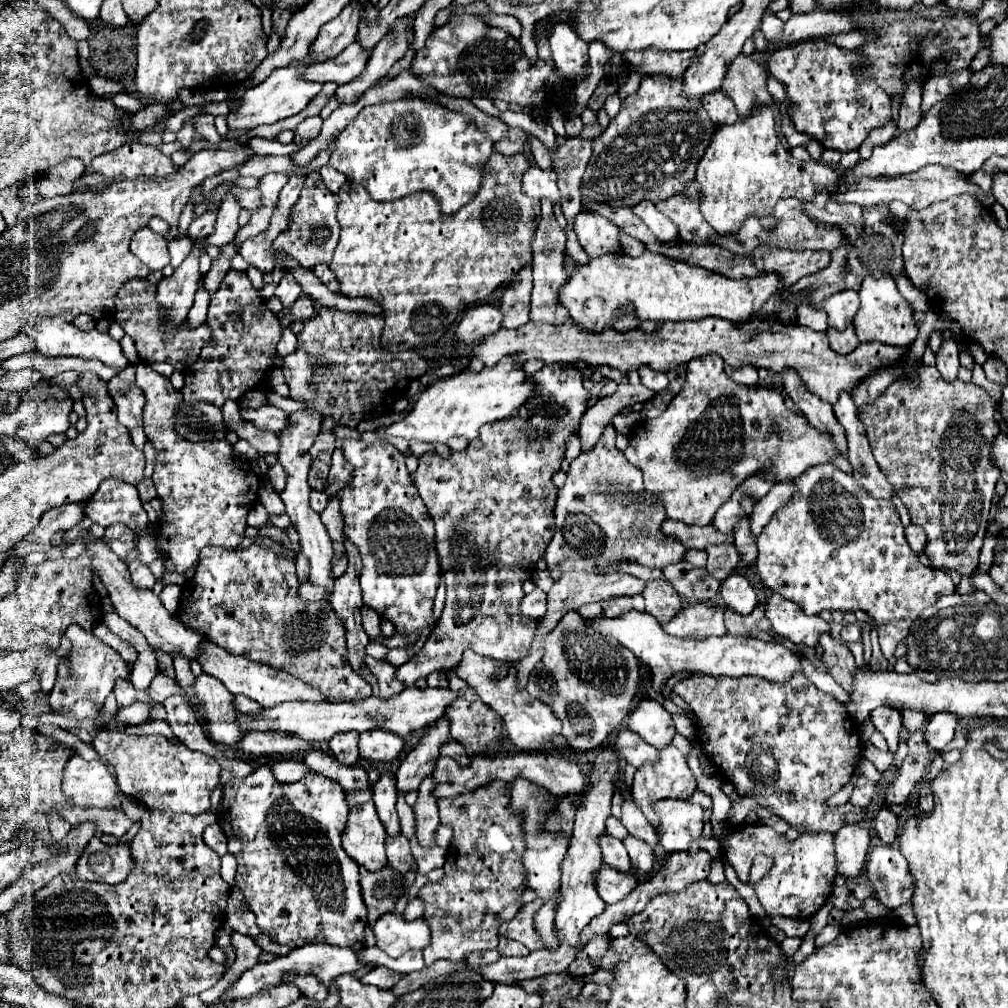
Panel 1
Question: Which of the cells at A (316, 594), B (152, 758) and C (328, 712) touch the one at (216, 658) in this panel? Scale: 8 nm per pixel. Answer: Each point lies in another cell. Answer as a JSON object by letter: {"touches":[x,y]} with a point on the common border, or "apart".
{"A":"apart","B":"apart","C":{"touches":[295,700]}}

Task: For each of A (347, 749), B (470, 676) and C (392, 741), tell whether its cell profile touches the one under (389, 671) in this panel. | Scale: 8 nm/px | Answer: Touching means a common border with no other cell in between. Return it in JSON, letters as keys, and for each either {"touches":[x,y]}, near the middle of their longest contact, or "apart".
{"A":"apart","B":"apart","C":"apart"}

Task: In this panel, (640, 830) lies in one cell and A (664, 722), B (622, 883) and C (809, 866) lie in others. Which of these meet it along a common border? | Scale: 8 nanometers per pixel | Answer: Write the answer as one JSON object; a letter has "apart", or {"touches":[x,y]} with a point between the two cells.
{"A":"apart","B":"apart","C":"apart"}

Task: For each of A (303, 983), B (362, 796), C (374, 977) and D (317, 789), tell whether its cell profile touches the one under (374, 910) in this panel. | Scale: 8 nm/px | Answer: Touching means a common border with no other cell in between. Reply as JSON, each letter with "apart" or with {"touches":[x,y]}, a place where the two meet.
{"A":"apart","B":"apart","C":"apart","D":{"touches":[362,896]}}

